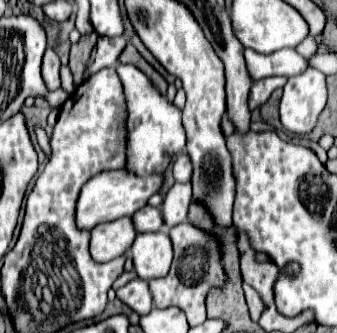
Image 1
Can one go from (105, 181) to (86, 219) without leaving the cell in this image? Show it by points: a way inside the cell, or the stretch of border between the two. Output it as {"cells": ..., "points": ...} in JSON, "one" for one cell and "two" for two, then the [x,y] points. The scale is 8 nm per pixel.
{"cells":"one","points":[[97,200]]}

